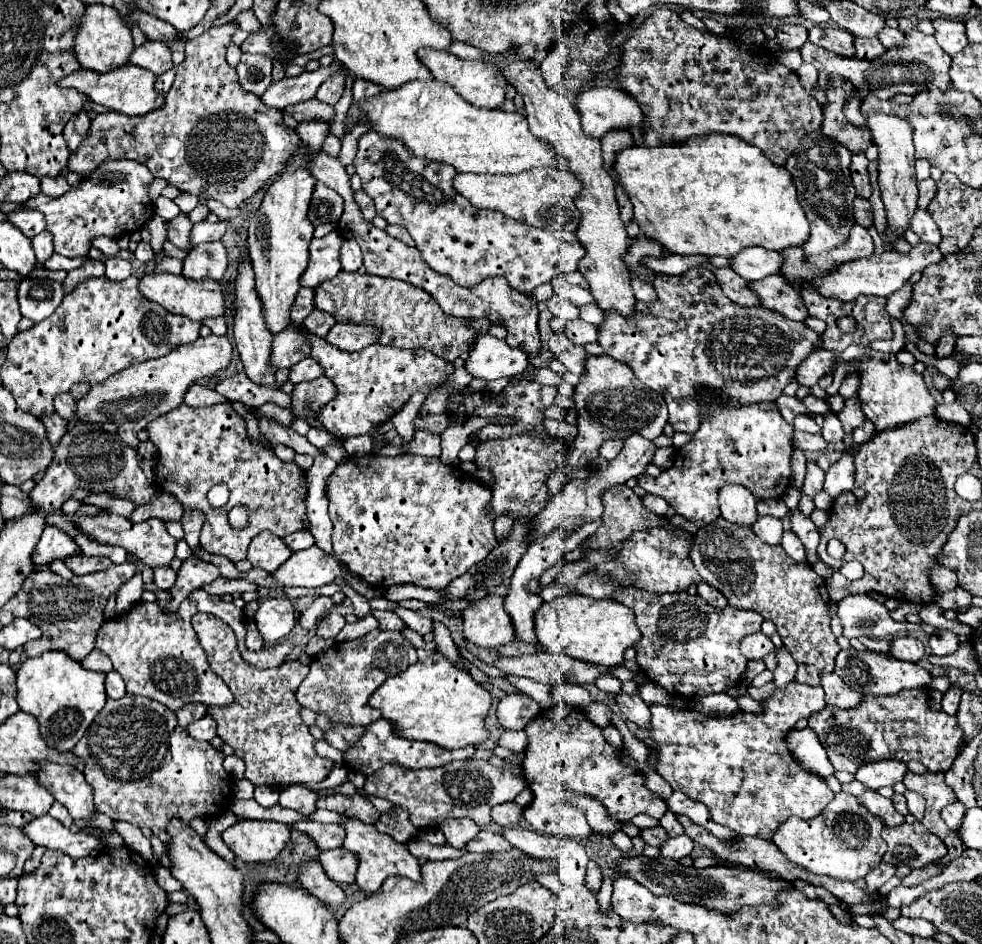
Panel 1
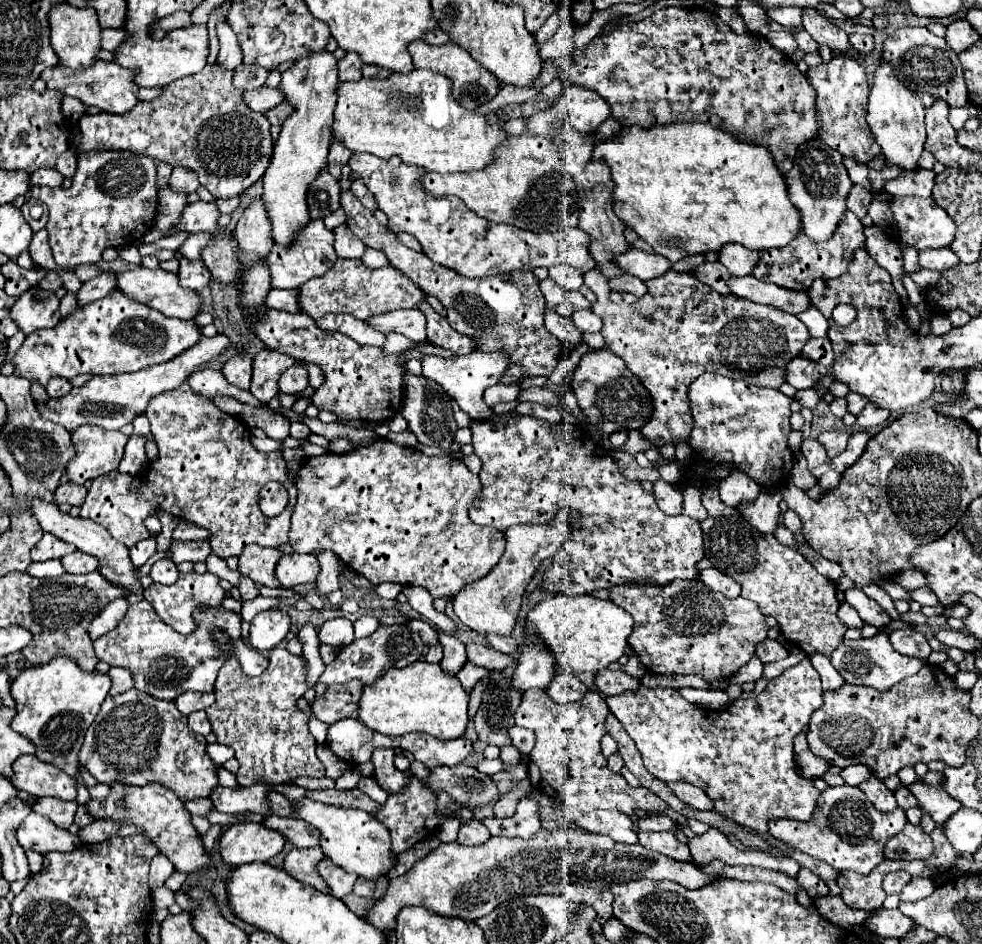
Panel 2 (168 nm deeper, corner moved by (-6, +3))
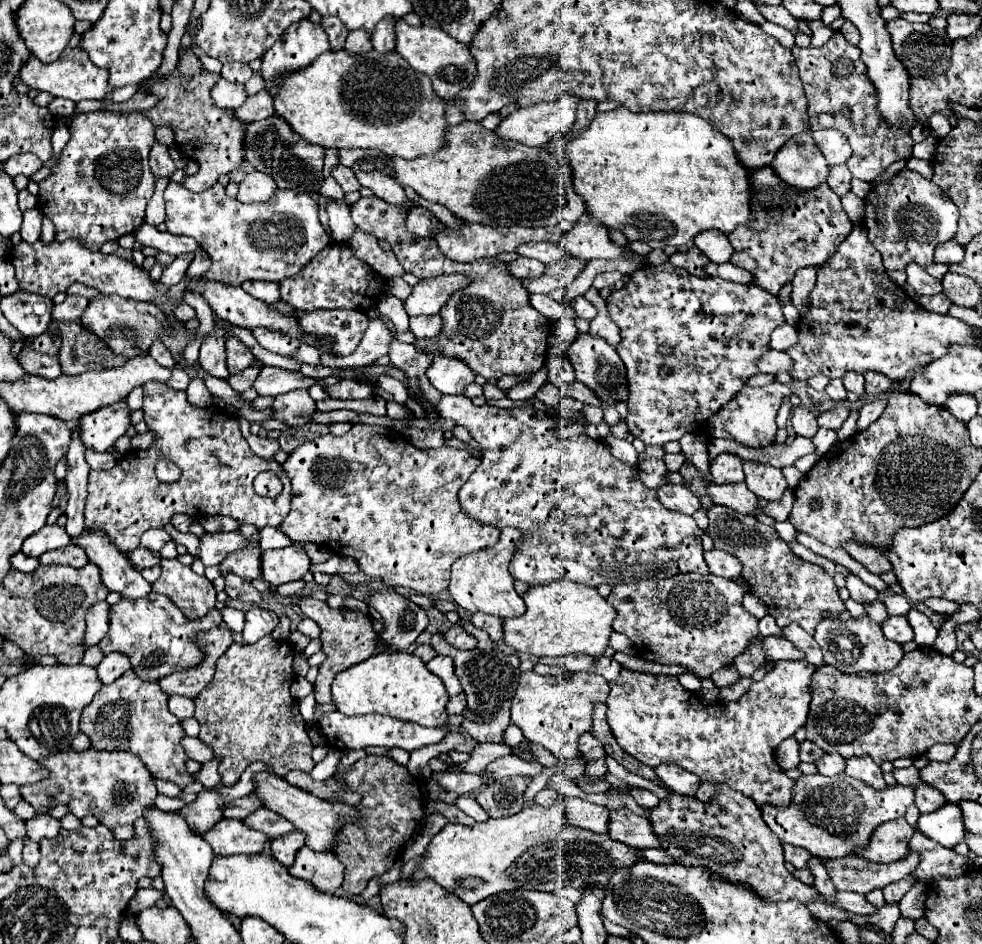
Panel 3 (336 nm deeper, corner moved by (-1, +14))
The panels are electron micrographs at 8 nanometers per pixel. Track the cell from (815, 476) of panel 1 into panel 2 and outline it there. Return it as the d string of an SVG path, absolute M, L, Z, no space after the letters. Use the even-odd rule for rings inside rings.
M805 439L803 445L801 445L801 453L805 455L805 459L807 459L807 463L809 463L809 469L821 467L821 465L825 465L825 461L827 461L825 449L823 449L821 443L815 441L815 439Z

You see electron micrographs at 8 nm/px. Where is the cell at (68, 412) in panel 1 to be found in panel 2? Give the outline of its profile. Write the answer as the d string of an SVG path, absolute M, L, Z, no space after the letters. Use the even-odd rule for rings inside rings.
M61 377L51 379L51 381L49 381L49 385L47 385L47 393L49 393L49 397L51 397L51 399L65 397L65 395L69 395L69 391L71 391L71 389L73 389L73 385L71 385L69 381L61 379Z

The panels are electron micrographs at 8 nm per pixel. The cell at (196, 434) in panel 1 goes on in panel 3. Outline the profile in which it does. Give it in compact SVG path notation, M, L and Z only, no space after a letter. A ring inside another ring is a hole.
M148 382L148 384L144 384L144 406L142 406L142 410L144 410L144 422L150 426L150 430L156 432L156 442L154 442L154 446L150 446L148 450L130 450L130 452L126 452L124 458L120 458L112 470L106 470L106 472L90 470L90 474L88 474L88 498L86 498L86 528L88 528L88 530L106 532L106 536L112 538L112 544L116 544L116 548L120 548L120 550L126 552L126 550L134 550L136 546L140 546L140 538L142 538L142 534L144 534L146 530L150 530L150 528L164 528L166 524L170 524L170 518L172 518L174 514L188 514L190 518L202 518L202 516L206 516L206 514L208 514L208 516L210 516L210 514L220 514L220 516L236 518L236 520L240 520L242 524L254 524L254 526L258 526L258 530L262 530L264 526L280 526L280 522L284 520L284 516L286 516L288 510L290 510L290 492L292 492L290 480L284 476L282 466L280 466L276 460L262 460L262 458L258 458L258 456L250 450L248 442L244 440L244 436L242 436L242 432L240 432L238 420L236 420L234 416L224 416L224 414L222 414L220 420L214 420L208 410L192 408L192 406L188 404L184 392L176 392L176 390L168 388L168 386L162 384L162 382ZM160 456L166 456L168 460L172 460L172 462L182 470L182 476L180 476L178 482L174 482L174 484L158 482L158 478L154 476L154 464L156 464L156 460L158 460ZM262 470L272 470L272 472L276 472L278 476L284 476L284 478L280 478L282 484L284 484L284 488L282 488L282 492L280 492L276 498L262 498L262 496L258 496L258 494L254 492L252 480L254 480Z

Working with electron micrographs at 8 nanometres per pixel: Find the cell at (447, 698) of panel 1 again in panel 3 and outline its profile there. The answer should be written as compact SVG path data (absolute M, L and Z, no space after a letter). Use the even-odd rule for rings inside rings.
M380 652L348 670L342 670L332 682L332 702L336 710L346 716L386 714L422 726L444 726L448 722L448 692L442 680L408 652Z

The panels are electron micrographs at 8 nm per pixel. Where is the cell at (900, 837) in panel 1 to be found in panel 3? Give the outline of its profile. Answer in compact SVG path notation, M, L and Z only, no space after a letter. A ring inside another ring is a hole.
M904 818L880 824L880 828L872 832L868 848L860 848L860 852L854 854L882 864L902 860L908 854L908 840L912 838L912 832L914 828Z

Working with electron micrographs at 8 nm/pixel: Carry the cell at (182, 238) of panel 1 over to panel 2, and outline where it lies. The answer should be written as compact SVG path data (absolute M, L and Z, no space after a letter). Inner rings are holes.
M161 189L159 191L159 209L157 209L157 219L155 219L155 231L161 235L173 235L173 223L181 219L181 211L185 209L187 197L183 193L175 193L171 189Z

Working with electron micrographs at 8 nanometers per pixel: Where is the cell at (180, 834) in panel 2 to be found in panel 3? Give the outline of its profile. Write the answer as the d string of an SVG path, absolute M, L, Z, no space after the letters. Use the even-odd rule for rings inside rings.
M92 746L76 752L70 748L56 752L56 756L44 756L38 760L38 764L48 770L48 778L40 780L34 786L22 786L22 800L26 800L34 808L66 804L68 812L78 818L92 814L100 824L112 830L116 840L128 840L134 836L134 820L154 804L154 798L158 794L152 774L132 752L96 750Z

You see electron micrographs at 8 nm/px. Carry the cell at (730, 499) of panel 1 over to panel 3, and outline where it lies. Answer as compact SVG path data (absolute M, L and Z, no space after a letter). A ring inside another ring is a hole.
M718 454L710 462L710 474L712 482L716 484L726 484L726 482L742 482L744 472L742 472L742 458L736 454Z

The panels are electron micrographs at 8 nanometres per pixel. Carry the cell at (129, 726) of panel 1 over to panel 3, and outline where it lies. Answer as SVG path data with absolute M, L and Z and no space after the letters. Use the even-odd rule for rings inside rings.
M128 670L112 684L104 684L94 700L84 708L80 730L92 740L94 748L116 748L134 752L156 778L170 780L180 788L192 782L190 774L184 768L188 756L180 746L184 730L180 726L180 720L170 714L168 696L154 680L144 682L136 676L136 672Z

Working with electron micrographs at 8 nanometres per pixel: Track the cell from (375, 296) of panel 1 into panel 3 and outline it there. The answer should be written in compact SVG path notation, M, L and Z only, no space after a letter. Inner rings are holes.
M336 242L318 252L300 274L280 280L280 298L300 312L320 308L356 308L364 312L372 302L376 304L380 294L384 294L384 286L376 280L374 270L366 262L358 260L348 244Z

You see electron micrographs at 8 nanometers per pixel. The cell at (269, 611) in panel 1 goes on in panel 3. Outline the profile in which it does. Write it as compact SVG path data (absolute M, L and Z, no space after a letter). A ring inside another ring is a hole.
M252 606L246 612L246 624L242 630L242 638L246 644L254 644L260 638L268 636L278 626L278 616L260 606Z

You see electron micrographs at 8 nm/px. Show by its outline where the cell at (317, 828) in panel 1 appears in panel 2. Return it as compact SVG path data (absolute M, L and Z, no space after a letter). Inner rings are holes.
M271 815L271 817L263 819L263 825L283 833L289 841L293 841L295 847L315 847L315 845L319 845L317 843L317 831L313 831L313 827L309 827L307 823L301 823L299 819Z

